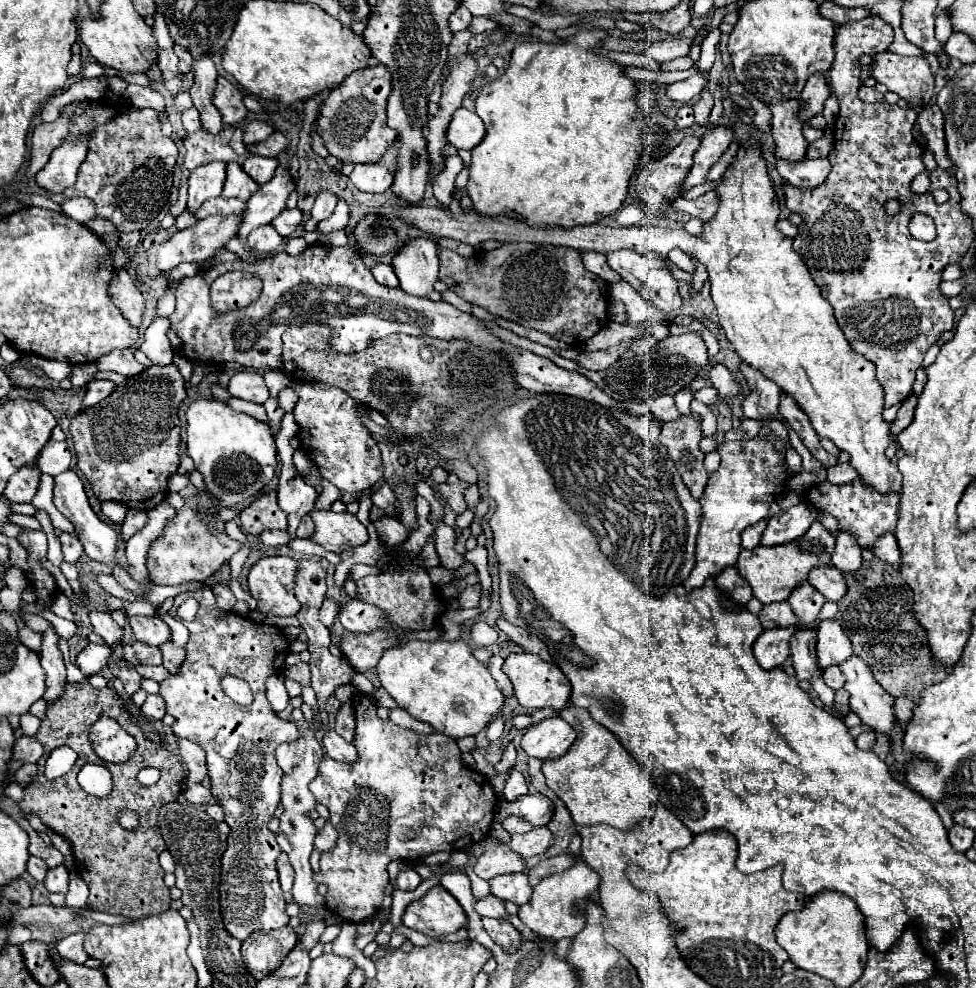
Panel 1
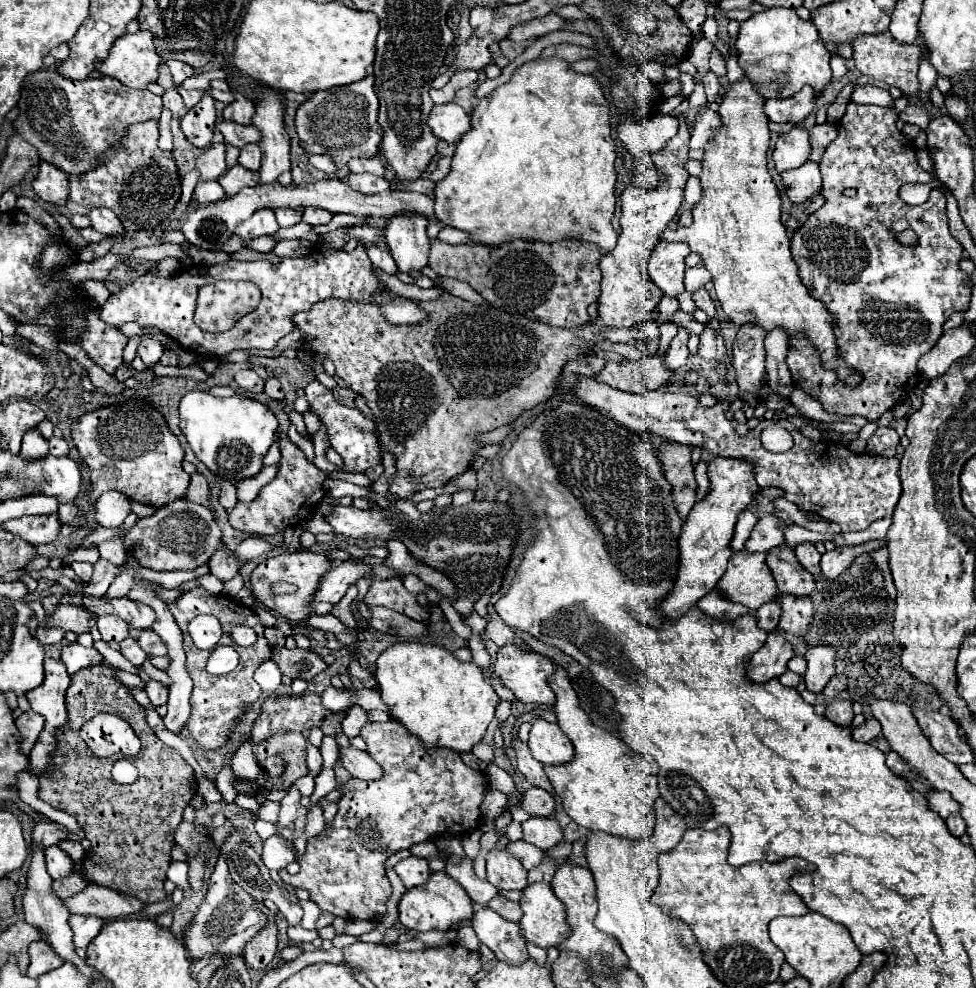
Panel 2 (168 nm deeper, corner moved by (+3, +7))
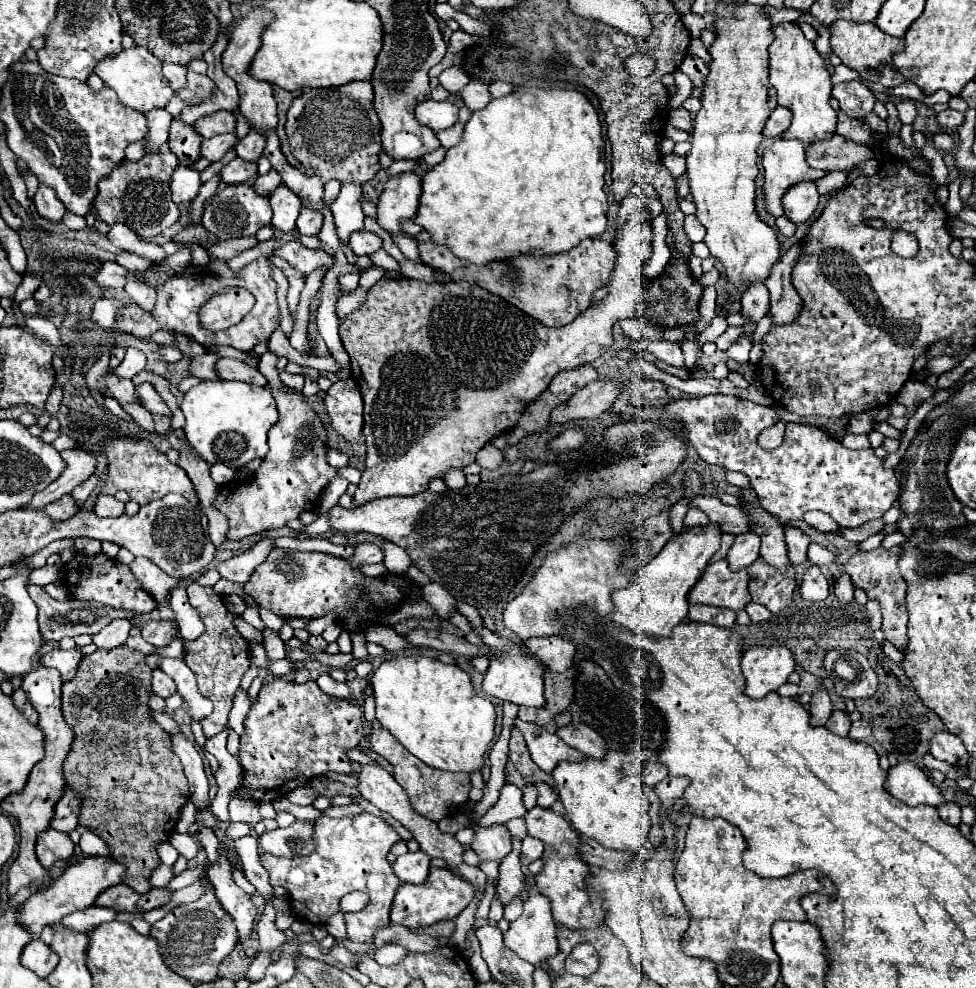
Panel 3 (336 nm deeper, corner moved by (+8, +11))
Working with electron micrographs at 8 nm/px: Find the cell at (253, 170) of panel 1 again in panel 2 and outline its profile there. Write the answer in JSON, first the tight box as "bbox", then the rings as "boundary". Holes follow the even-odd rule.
{"bbox":[238,143,262,171],"boundary":[[[250,143],[246,145],[242,151],[240,151],[240,157],[238,157],[238,163],[250,171],[258,171],[260,169],[260,159],[262,159],[262,153],[260,153],[260,147]]]}

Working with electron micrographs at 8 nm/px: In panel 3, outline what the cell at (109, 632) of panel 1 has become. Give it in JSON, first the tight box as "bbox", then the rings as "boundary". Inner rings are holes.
{"bbox":[93,619,131,649],"boundary":[[[115,619],[107,627],[103,627],[97,635],[93,635],[93,643],[101,649],[115,649],[119,645],[125,645],[129,637],[131,623],[127,619]]]}

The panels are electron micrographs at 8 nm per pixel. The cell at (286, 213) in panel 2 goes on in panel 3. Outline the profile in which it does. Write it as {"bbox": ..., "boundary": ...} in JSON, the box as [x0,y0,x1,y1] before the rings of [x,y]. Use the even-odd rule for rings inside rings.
{"bbox":[269,183,301,233],"boundary":[[[281,183],[269,201],[271,201],[271,209],[273,209],[271,225],[283,233],[293,231],[295,219],[299,217],[299,211],[301,211],[299,197],[285,183]]]}

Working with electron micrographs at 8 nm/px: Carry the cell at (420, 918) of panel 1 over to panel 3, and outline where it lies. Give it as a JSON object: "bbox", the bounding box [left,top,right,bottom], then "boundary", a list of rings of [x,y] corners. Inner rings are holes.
{"bbox":[391,869,475,929],"boundary":[[[431,869],[425,883],[401,885],[397,889],[397,895],[391,907],[391,923],[415,929],[415,927],[427,927],[445,919],[455,919],[471,903],[473,897],[475,897],[475,891],[469,881],[461,879],[451,869]]]}

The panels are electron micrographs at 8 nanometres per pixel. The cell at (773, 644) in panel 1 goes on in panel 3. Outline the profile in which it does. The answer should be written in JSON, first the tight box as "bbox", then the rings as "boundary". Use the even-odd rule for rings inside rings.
{"bbox":[741,647,795,699],"boundary":[[[751,647],[741,657],[741,671],[745,675],[743,693],[761,699],[787,683],[787,677],[795,671],[795,661],[785,647]]]}

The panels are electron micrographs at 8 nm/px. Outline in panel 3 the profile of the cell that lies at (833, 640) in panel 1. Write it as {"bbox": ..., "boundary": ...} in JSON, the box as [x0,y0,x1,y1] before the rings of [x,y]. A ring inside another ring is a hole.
{"bbox":[809,689,833,727],"boundary":[[[825,689],[813,693],[813,699],[809,703],[809,711],[811,711],[811,725],[813,727],[821,727],[827,723],[827,719],[833,713],[833,707],[831,707],[831,699]]]}

